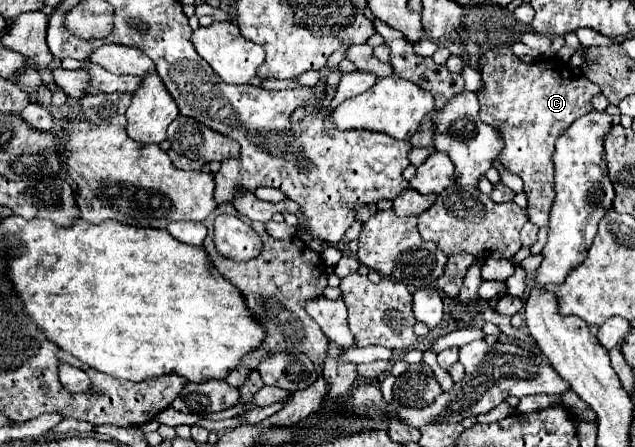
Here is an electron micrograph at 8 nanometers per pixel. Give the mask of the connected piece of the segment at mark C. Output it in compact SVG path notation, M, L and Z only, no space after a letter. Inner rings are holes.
M489 51L479 59L479 63L483 79L483 87L475 91L481 105L479 117L483 123L489 123L501 131L505 149L499 159L507 171L523 179L529 199L529 219L535 225L545 227L555 201L555 141L575 119L593 111L591 99L599 95L601 89L585 77L577 79L573 73L569 77L569 67L561 59L521 63L511 51L505 55Z

